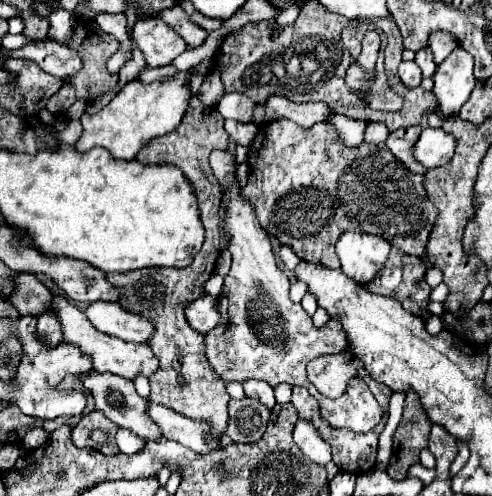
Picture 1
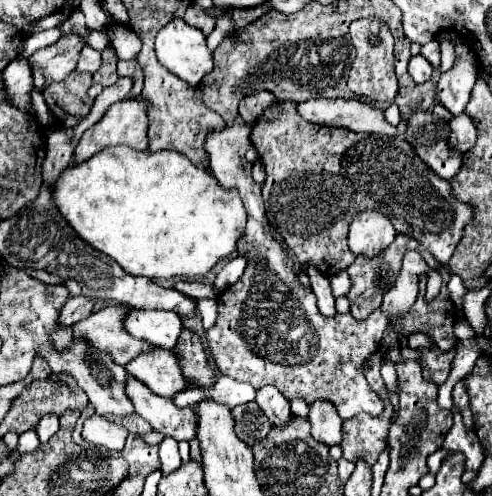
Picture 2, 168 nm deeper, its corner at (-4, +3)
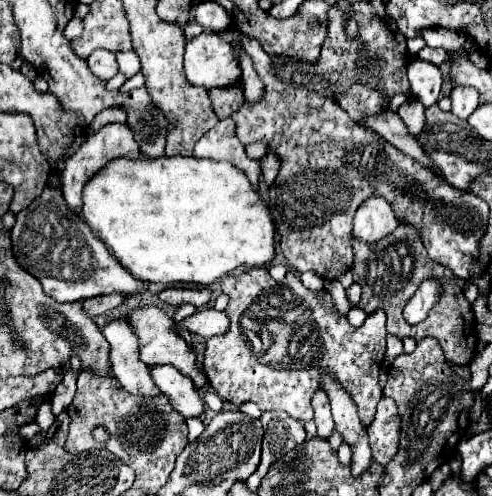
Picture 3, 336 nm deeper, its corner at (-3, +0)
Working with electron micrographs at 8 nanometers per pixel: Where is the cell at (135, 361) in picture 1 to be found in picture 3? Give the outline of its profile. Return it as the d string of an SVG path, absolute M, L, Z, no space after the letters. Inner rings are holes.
M155 366L151 370L155 386L171 400L173 408L185 416L185 418L197 418L205 410L205 402L199 396L197 388L183 376L181 372L175 372L171 366Z

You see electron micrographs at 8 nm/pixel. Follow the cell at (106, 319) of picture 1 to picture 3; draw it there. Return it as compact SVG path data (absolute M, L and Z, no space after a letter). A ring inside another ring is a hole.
M207 308L207 310L195 312L187 320L183 320L181 326L193 334L203 336L203 338L213 338L213 336L221 336L229 330L229 318L225 312L219 312L215 308Z

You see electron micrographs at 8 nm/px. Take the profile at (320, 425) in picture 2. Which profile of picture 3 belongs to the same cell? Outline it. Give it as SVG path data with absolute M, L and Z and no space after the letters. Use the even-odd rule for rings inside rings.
M317 390L311 398L313 410L315 410L315 424L317 424L317 432L321 438L327 438L333 432L333 416L331 416L331 406L327 404L327 394L323 390Z

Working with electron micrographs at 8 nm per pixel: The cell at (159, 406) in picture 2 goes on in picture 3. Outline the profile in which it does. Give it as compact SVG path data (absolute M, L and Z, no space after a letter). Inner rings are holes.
M127 316L111 318L101 332L109 342L111 370L119 384L123 384L123 388L131 394L159 394L159 388L155 388L147 366L139 360L139 340Z

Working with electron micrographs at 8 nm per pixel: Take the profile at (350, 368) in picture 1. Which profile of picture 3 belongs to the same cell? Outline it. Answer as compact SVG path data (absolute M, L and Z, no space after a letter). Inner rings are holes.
M381 398L375 420L367 428L375 462L385 466L397 454L399 432L401 432L401 424L399 424L397 406L393 404L391 398Z

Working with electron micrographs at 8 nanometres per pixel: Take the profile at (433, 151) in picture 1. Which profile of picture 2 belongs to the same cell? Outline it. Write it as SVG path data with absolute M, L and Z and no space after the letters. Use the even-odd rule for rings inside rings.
M466 113L452 117L448 123L448 139L446 141L448 141L448 147L452 151L460 151L460 153L468 151L476 141L474 121Z

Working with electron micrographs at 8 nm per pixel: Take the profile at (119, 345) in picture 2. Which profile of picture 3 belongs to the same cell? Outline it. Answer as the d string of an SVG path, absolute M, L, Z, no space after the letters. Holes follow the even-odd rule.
M145 306L145 308L137 308L131 312L129 316L137 336L139 336L139 344L141 344L141 360L151 366L151 364L171 364L175 366L179 372L183 372L185 376L191 378L191 382L195 384L195 388L205 388L209 386L209 380L205 376L205 372L201 372L201 368L197 366L197 354L193 344L185 342L175 330L173 330L173 320L159 308L155 306Z

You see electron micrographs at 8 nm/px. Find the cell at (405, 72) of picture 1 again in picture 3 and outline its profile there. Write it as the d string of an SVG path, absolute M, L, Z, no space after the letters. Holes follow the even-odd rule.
M415 58L409 62L407 70L409 70L409 82L411 82L413 96L419 102L423 102L425 108L435 104L439 98L441 84L443 84L439 68L435 64L427 64L425 60Z

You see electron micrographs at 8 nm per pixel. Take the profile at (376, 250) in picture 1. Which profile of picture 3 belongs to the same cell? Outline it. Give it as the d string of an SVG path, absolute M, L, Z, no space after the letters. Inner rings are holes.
M375 194L357 208L353 234L363 242L377 242L383 236L391 234L397 226L399 220L395 218L391 202Z

